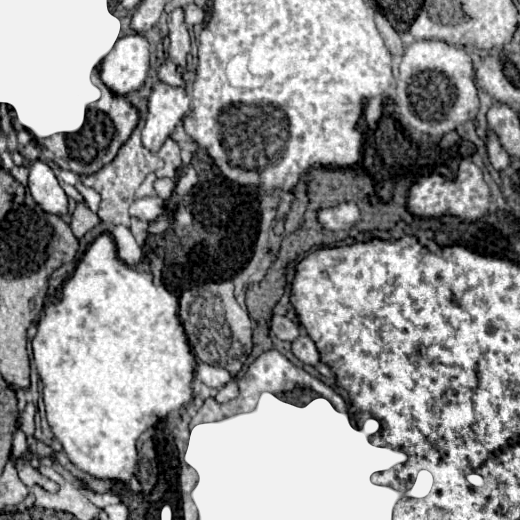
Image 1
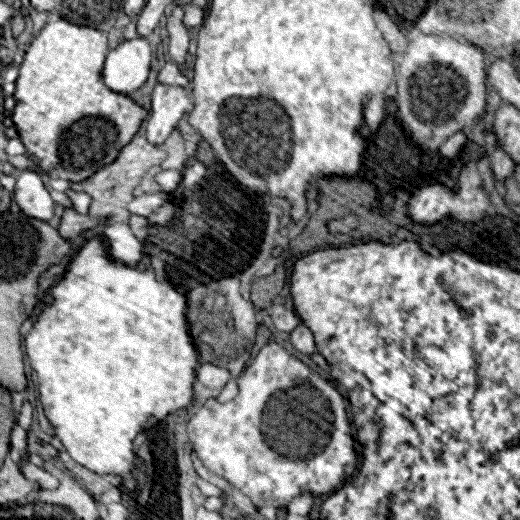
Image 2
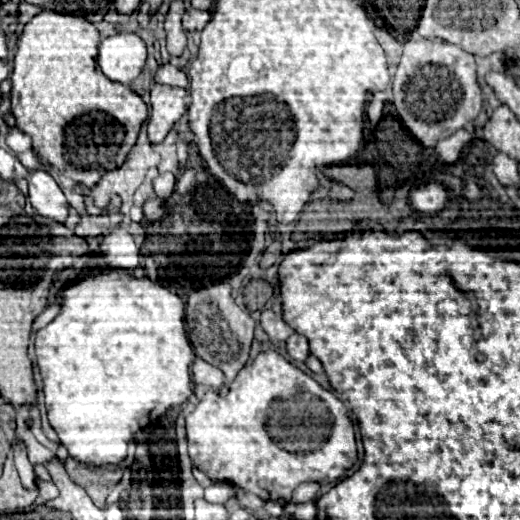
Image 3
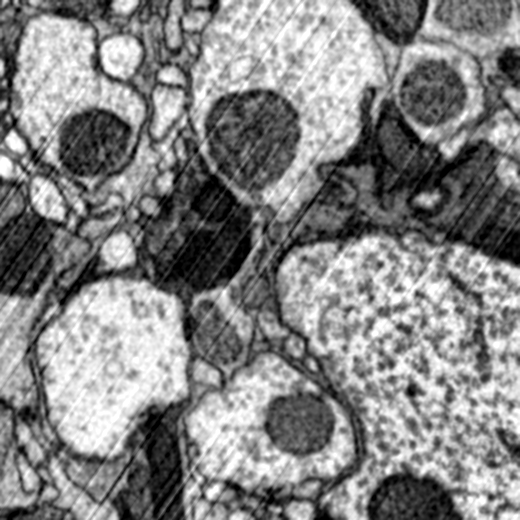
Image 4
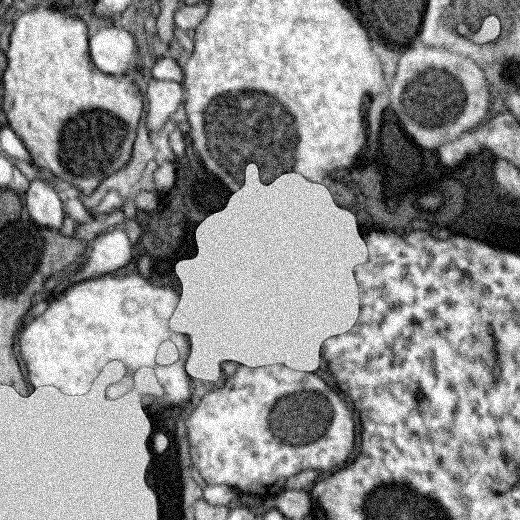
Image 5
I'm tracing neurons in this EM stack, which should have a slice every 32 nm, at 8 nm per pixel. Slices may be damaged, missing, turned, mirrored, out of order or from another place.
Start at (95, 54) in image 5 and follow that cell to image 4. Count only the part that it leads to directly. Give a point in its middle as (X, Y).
(121, 55)

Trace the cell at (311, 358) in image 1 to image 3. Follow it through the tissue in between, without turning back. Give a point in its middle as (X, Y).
(298, 347)

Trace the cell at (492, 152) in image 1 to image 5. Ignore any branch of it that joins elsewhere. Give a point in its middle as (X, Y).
(508, 177)

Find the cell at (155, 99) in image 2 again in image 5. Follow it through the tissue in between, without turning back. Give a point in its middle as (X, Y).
(165, 97)

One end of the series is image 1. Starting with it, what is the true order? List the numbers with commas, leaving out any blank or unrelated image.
1, 2, 3, 4, 5

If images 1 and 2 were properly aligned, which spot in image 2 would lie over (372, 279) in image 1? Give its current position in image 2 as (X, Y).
(372, 279)

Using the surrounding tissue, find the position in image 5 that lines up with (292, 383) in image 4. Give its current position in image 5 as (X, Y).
(297, 379)

